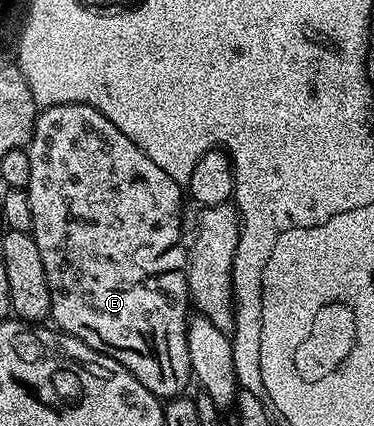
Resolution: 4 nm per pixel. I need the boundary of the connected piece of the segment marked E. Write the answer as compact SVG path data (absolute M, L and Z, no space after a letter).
M53 104L49 108L41 108L37 113L37 121L33 127L33 136L29 139L27 151L31 158L31 178L29 179L29 187L27 189L29 201L31 202L31 218L33 219L33 230L31 235L35 238L35 246L39 246L39 258L43 258L43 270L47 274L47 286L51 290L51 310L49 311L49 315L52 323L56 325L60 331L67 333L68 336L79 338L79 342L91 346L91 350L99 350L111 358L115 358L115 362L127 366L127 370L131 374L135 374L135 378L139 382L143 382L143 386L147 386L147 390L151 390L157 397L172 398L174 396L182 395L182 393L186 391L185 387L187 387L188 384L191 384L189 355L187 354L187 326L189 325L189 317L191 315L191 301L188 290L189 254L186 245L181 245L182 185L175 183L167 174L163 174L163 170L159 170L159 166L155 166L155 162L151 162L151 158L147 158L147 154L143 154L143 150L139 150L139 146L135 146L135 142L131 142L131 138L127 138L127 134L123 134L123 130L119 130L119 126L115 126L115 122L108 120L98 108L92 108L90 104Z

